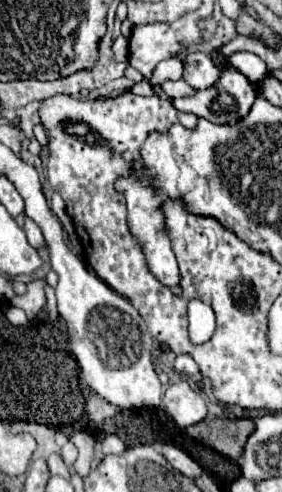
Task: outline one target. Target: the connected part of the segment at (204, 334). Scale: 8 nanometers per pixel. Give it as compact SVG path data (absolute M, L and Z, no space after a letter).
M190 300L188 320L188 333L193 343L197 344L210 340L216 328L216 319L208 304L204 304L200 300Z

